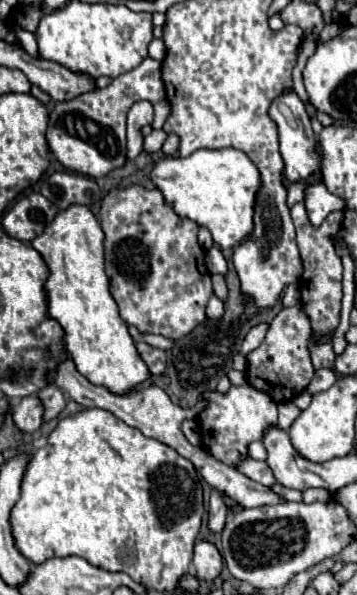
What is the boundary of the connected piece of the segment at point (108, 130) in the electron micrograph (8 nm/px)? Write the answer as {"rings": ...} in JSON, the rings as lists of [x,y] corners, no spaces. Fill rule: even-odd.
{"rings":[[[145,57],[139,67],[113,79],[113,83],[105,89],[79,95],[71,101],[55,103],[49,113],[47,141],[57,161],[69,171],[87,177],[101,177],[111,169],[121,167],[125,163],[125,115],[127,109],[141,99],[147,99],[151,103],[165,99],[161,61],[155,61],[151,57]]]}

